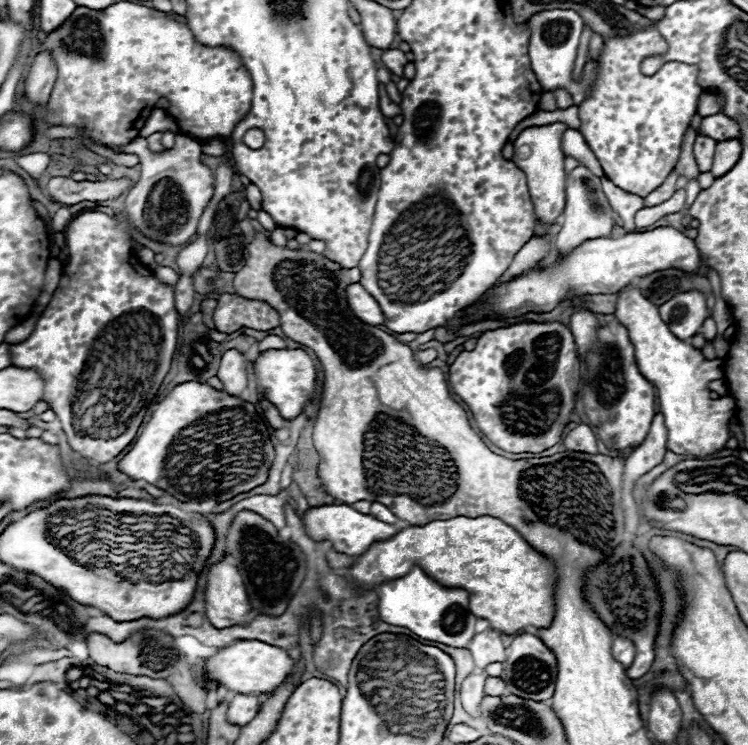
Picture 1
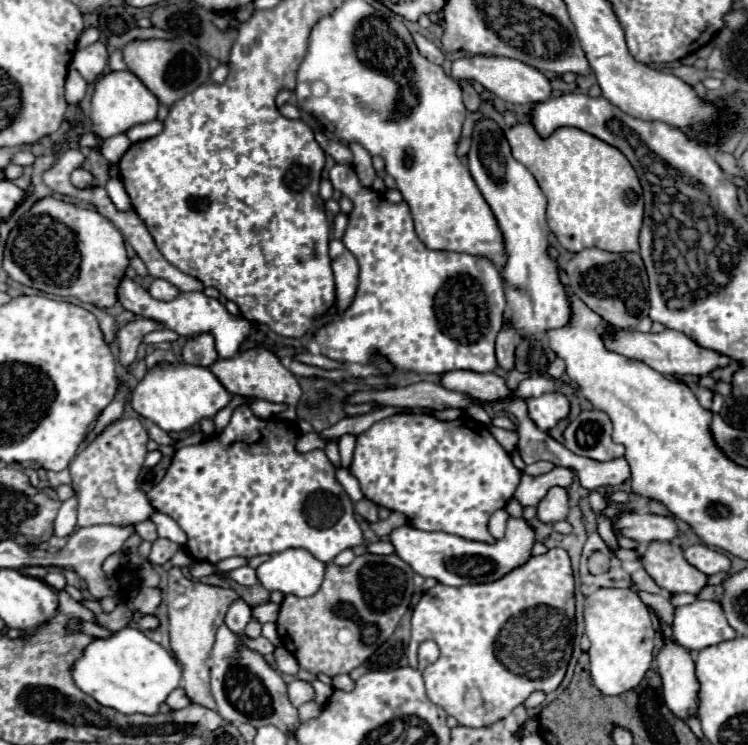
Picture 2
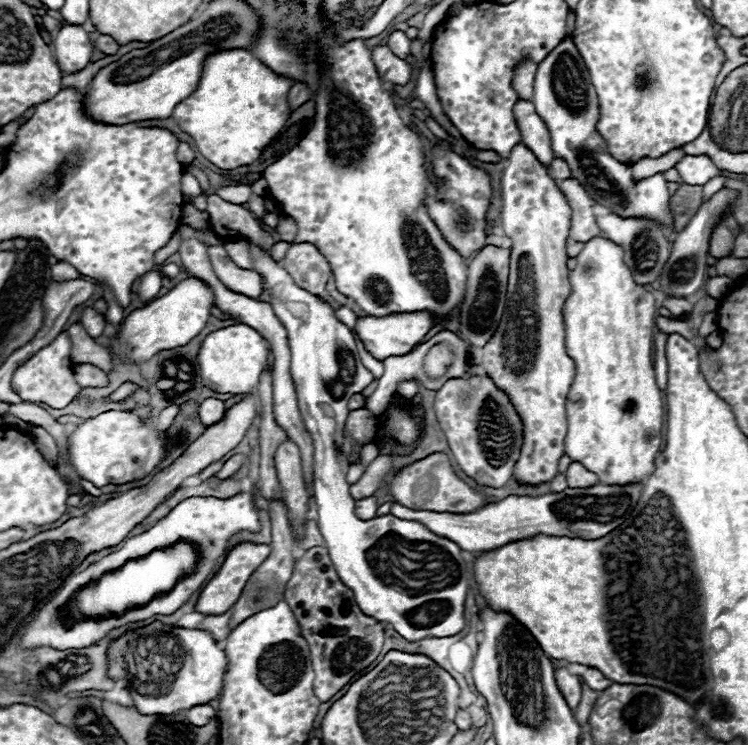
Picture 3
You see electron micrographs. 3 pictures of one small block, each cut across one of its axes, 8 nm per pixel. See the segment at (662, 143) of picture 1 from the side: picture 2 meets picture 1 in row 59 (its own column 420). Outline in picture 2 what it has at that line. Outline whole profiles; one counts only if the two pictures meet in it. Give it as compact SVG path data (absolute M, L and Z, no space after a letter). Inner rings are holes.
M550 548L542 556L528 558L500 580L458 588L436 584L424 592L412 612L408 660L410 666L418 666L418 646L424 640L434 640L440 646L440 658L424 670L428 698L462 726L480 728L508 716L516 706L524 704L532 692L542 690L548 694L560 686L570 662L574 632L574 576L570 558L564 548Z

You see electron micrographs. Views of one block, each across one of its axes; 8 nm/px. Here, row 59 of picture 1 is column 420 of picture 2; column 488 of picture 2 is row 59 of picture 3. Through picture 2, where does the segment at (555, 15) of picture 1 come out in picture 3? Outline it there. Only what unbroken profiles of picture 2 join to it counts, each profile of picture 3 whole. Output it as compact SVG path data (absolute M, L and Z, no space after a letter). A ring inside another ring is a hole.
M564 38L540 64L534 74L532 104L536 114L544 120L550 132L550 144L556 158L566 160L572 178L576 178L592 200L612 208L612 214L620 218L652 218L660 222L668 238L674 236L674 218L670 210L668 180L662 174L648 176L640 182L632 176L632 166L616 160L608 152L606 140L598 134L596 124L600 118L598 94L590 82L588 68L578 54L572 38Z

